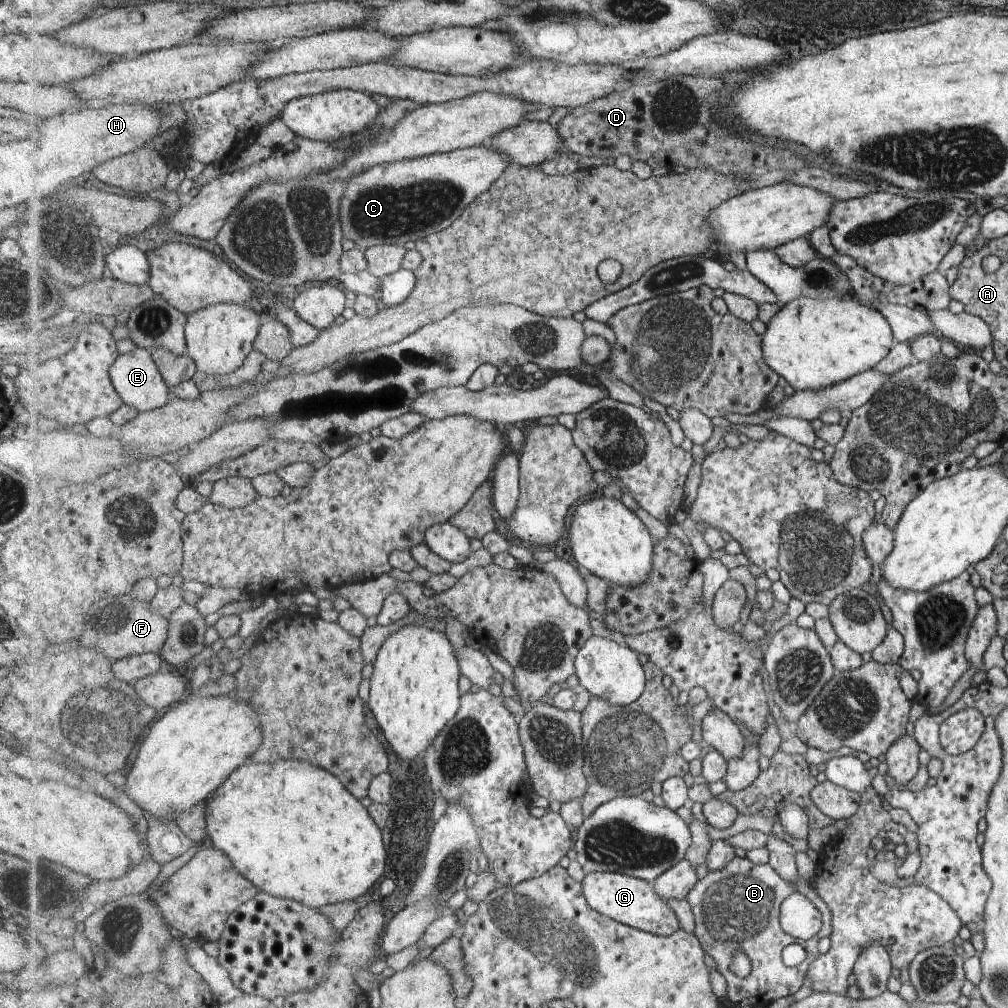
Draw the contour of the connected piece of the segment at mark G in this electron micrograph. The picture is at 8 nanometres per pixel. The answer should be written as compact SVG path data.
M599 871L586 875L581 883L589 906L605 916L633 928L664 937L671 936L681 929L677 914L671 910L668 902L657 894L654 882L619 872Z

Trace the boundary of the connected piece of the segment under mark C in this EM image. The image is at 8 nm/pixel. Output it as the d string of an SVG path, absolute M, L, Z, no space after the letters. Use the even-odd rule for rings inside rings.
M488 143L370 169L349 180L340 209L344 237L367 250L376 245L403 246L409 241L417 242L425 239L425 236L439 233L461 218L477 198L489 192L493 184L506 172L509 164L511 162L508 157Z

